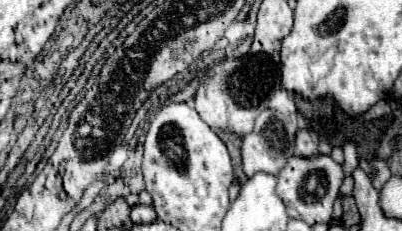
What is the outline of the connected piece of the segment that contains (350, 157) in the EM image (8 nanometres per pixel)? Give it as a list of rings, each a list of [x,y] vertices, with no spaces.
[[[345,141],[343,143],[343,153],[345,153],[345,165],[343,165],[343,169],[347,171],[347,173],[351,173],[355,167],[357,167],[357,149],[355,149],[355,145],[349,141]]]

